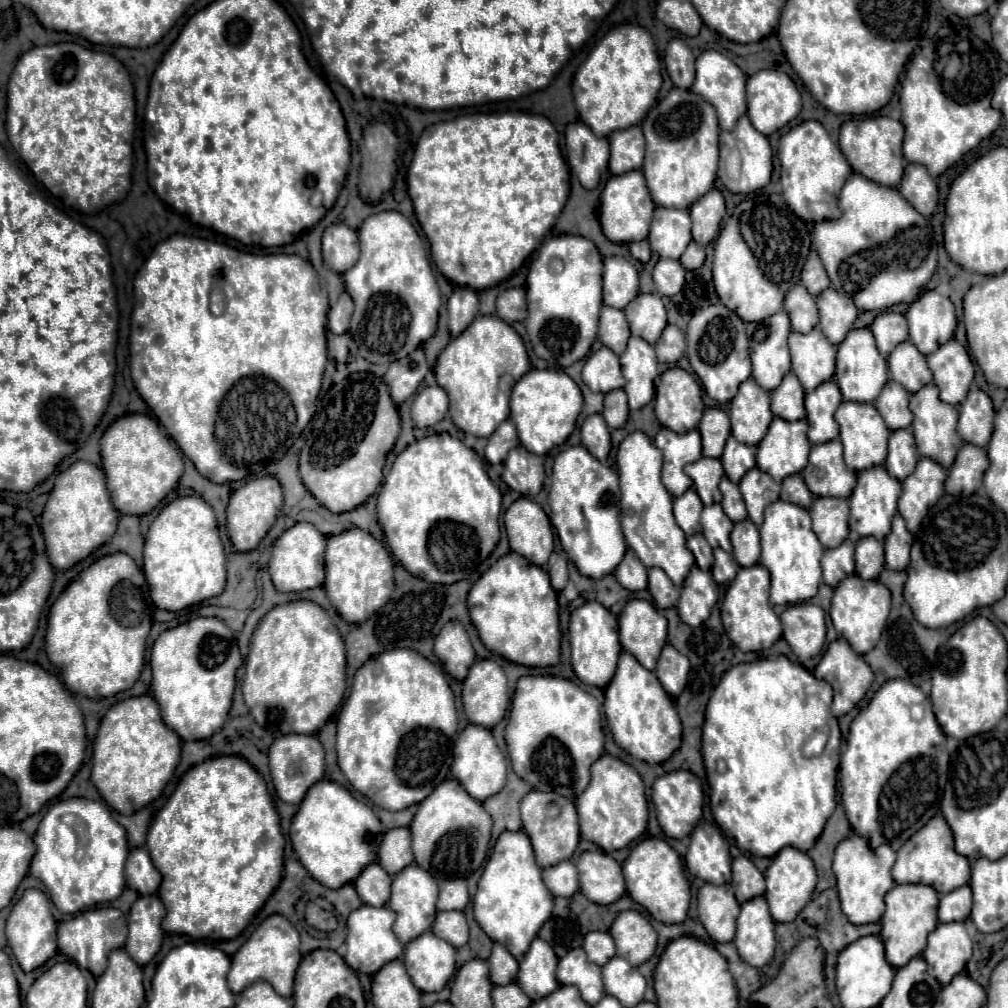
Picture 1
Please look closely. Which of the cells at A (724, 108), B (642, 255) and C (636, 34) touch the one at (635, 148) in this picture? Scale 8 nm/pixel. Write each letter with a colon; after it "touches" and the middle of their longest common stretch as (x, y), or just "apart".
A: apart
B: apart
C: touches (623, 128)

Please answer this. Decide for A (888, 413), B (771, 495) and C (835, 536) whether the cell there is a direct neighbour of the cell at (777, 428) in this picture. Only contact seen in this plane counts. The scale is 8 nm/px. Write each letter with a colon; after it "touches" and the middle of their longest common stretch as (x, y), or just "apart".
A: apart
B: touches (768, 474)
C: apart

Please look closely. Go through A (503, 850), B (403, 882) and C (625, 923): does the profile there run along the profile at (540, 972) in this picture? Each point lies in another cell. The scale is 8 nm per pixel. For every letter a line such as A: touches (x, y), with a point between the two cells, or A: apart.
A: touches (528, 948)
B: apart
C: apart

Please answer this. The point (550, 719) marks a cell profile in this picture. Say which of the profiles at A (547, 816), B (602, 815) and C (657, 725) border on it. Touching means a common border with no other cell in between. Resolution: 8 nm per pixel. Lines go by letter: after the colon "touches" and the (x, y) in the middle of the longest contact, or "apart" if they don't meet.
A: touches (553, 793)
B: touches (589, 774)
C: touches (603, 717)

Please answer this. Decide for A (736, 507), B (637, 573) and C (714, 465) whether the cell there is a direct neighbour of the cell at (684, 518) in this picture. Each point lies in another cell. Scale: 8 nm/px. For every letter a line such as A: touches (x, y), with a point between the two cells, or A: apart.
A: apart
B: apart
C: touches (698, 497)

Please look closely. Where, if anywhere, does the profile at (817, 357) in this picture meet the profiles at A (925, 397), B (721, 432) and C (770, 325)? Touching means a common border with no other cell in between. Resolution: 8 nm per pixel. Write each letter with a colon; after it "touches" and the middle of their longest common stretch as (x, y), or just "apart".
A: apart
B: apart
C: touches (789, 352)

